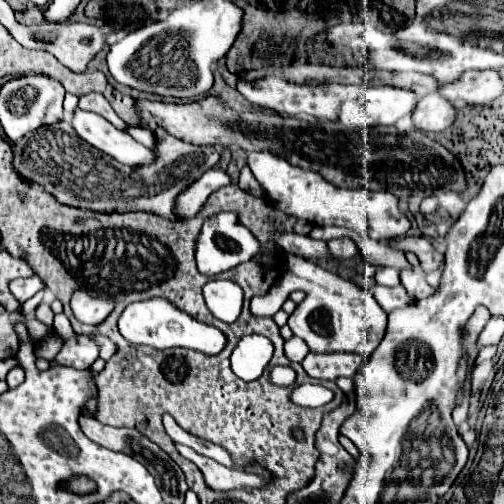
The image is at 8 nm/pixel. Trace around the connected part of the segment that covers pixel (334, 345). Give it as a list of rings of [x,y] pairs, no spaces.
[[[286,254],[286,268],[318,268],[318,280],[306,284],[306,298],[288,318],[294,336],[302,338],[312,352],[356,352],[362,358],[368,358],[386,332],[386,312],[378,306],[370,290],[358,288],[356,284],[294,254]]]

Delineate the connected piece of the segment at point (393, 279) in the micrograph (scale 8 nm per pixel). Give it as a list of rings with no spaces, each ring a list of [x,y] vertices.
[[[382,268],[376,272],[376,282],[382,286],[398,286],[400,284],[400,276],[396,268]]]

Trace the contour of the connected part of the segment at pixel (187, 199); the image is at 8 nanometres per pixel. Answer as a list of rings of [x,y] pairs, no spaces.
[[[206,174],[196,180],[192,186],[188,186],[174,204],[174,212],[178,212],[178,216],[196,216],[200,206],[206,202],[208,192],[206,192]]]

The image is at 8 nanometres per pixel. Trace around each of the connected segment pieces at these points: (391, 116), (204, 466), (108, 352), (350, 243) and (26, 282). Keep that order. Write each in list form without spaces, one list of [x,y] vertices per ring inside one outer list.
[[[366,86],[356,100],[346,100],[340,108],[338,120],[346,126],[366,128],[366,126],[380,126],[380,124],[394,124],[398,118],[408,116],[416,104],[418,96],[408,90],[392,88],[392,86]]]
[[[176,446],[176,448],[184,458],[188,458],[190,462],[194,462],[200,468],[206,484],[216,492],[220,492],[220,490],[226,492],[226,490],[234,490],[234,488],[264,488],[266,484],[270,484],[262,476],[230,470],[230,468],[218,464],[216,460],[196,454],[192,448],[186,448],[186,446]]]
[[[97,335],[95,340],[100,346],[99,357],[107,362],[116,353],[116,345],[105,336]]]
[[[342,238],[342,240],[330,240],[328,242],[330,254],[338,260],[346,260],[346,258],[354,258],[358,254],[358,244],[352,238]]]
[[[38,274],[28,276],[28,278],[18,278],[18,280],[12,280],[10,282],[10,292],[14,294],[14,298],[20,304],[26,302],[28,298],[32,298],[40,290],[46,290],[46,282]]]

